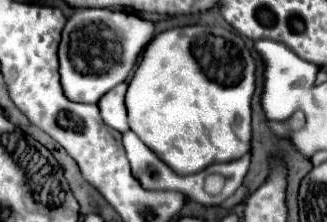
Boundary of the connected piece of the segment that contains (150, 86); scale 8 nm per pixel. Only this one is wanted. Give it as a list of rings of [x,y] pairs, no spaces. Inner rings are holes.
[[[183,26],[157,34],[129,82],[125,106],[129,128],[177,174],[193,174],[215,162],[231,162],[251,150],[251,98],[255,92],[255,60],[233,30]]]

